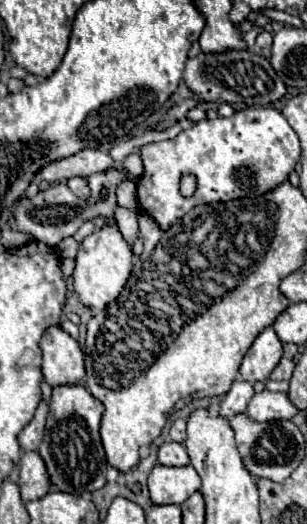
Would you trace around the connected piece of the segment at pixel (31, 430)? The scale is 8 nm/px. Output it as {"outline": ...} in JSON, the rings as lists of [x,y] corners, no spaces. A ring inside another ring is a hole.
{"outline":[[[40,402],[40,406],[36,408],[36,414],[30,420],[30,424],[18,434],[18,442],[20,442],[22,450],[36,450],[40,446],[42,436],[44,436],[46,416],[48,416],[48,404]]]}

